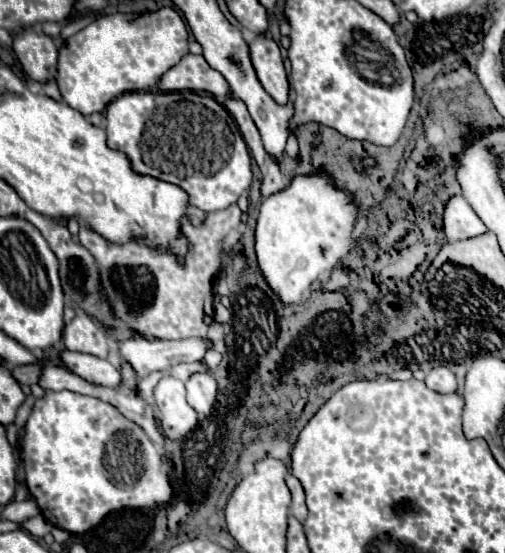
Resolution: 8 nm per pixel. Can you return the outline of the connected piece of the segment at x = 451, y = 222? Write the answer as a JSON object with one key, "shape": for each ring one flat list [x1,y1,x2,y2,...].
{"shape":[[451,196,443,208,443,230,449,242,483,234,487,228,463,196]]}

